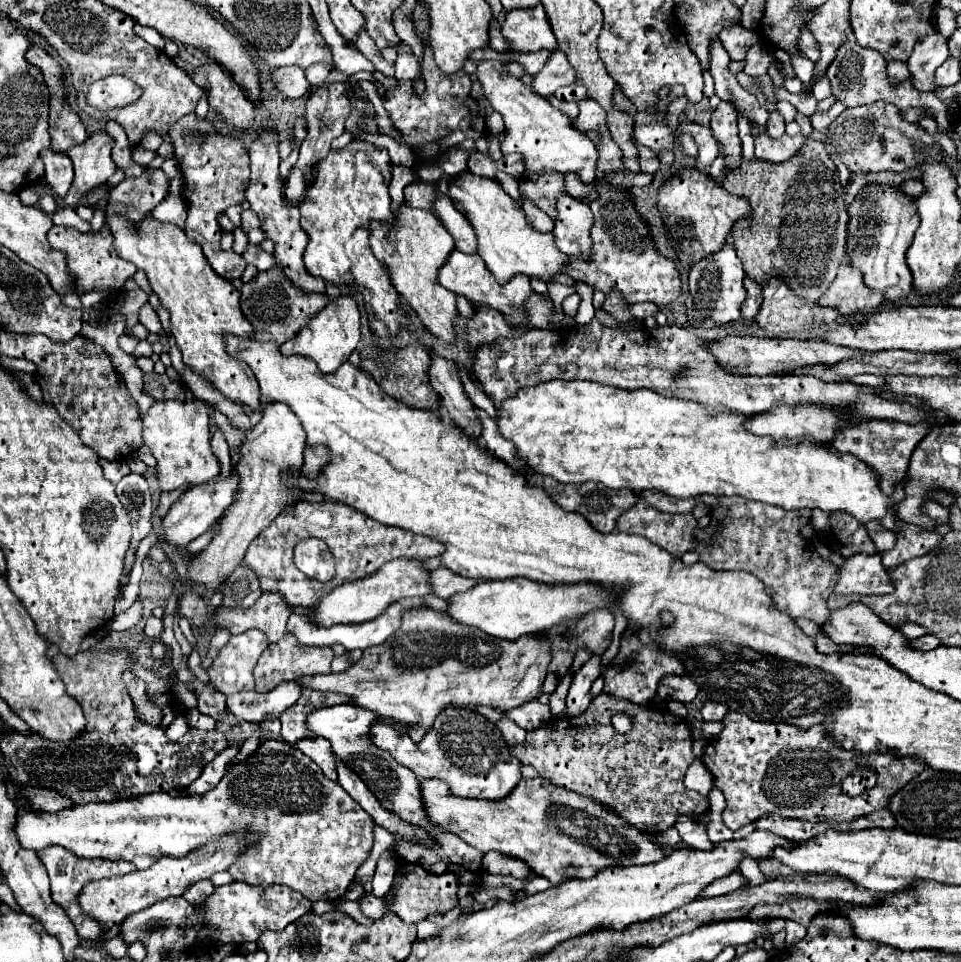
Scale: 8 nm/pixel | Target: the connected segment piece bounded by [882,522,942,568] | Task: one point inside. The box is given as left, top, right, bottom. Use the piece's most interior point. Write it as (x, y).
(912, 542)

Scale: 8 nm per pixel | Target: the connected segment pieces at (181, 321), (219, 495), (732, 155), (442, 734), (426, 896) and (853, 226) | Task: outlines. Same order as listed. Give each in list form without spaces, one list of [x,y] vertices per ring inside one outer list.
[[[112,216],[108,224],[114,234],[114,248],[118,256],[146,272],[154,294],[172,314],[172,336],[176,338],[184,364],[198,372],[228,400],[240,402],[248,412],[258,412],[260,388],[254,372],[246,366],[246,362],[232,358],[224,344],[224,336],[228,334],[240,338],[252,338],[254,334],[254,326],[240,310],[240,292],[230,282],[214,274],[210,264],[204,260],[202,248],[178,226],[162,224],[152,216],[144,218],[138,230],[122,216]]]
[[[238,474],[226,478],[226,482],[212,482],[210,486],[194,486],[186,494],[182,494],[168,510],[168,514],[162,518],[162,544],[170,544],[176,548],[182,548],[190,544],[194,538],[198,538],[202,532],[206,532],[226,510],[226,506],[234,500],[234,494],[238,492]]]
[[[722,102],[712,112],[712,120],[710,120],[712,134],[722,148],[722,154],[724,154],[724,160],[726,160],[724,166],[728,170],[736,170],[740,166],[740,154],[742,154],[736,120],[738,120],[738,116],[734,114],[734,106],[730,106],[726,102]]]
[[[446,708],[438,714],[430,732],[416,744],[406,732],[394,730],[384,722],[372,726],[370,738],[402,766],[418,774],[418,778],[440,778],[448,782],[452,794],[478,800],[504,800],[522,780],[522,762],[510,754],[502,732],[490,720],[486,726],[486,720],[488,718],[470,710]]]
[[[400,862],[396,868],[396,874],[400,874],[400,880],[396,880],[396,884],[392,884],[392,890],[386,896],[390,902],[390,912],[398,914],[398,918],[402,918],[404,922],[418,924],[422,920],[426,920],[428,914],[434,914],[434,912],[444,914],[450,908],[458,906],[458,894],[456,894],[458,884],[456,884],[456,876],[452,872],[434,876],[434,874],[428,874],[426,870],[422,870],[418,864]]]
[[[876,180],[862,188],[854,202],[848,206],[848,238],[846,258],[852,268],[860,270],[864,286],[872,292],[880,292],[886,304],[896,304],[912,292],[912,278],[906,266],[906,250],[910,248],[912,236],[920,224],[914,198],[906,196],[898,186],[880,184]]]

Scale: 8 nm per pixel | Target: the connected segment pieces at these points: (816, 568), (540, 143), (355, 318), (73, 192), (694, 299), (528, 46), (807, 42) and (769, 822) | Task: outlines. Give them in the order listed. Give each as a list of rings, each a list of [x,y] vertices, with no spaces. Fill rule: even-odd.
[[[642,498],[616,520],[616,530],[638,534],[664,548],[674,556],[688,550],[700,554],[700,562],[712,570],[744,570],[754,574],[764,586],[774,592],[774,606],[786,612],[792,620],[808,618],[816,624],[826,622],[826,600],[838,582],[838,568],[820,558],[798,530],[810,522],[808,510],[778,510],[744,498],[720,498],[720,506],[710,512],[710,526],[700,530],[692,513],[668,514],[648,506]]]
[[[482,60],[478,64],[476,76],[484,88],[484,94],[492,108],[502,114],[506,134],[500,142],[502,154],[518,152],[524,160],[526,170],[530,172],[558,172],[558,174],[578,174],[584,184],[592,184],[596,180],[596,160],[598,150],[594,142],[580,130],[576,130],[570,118],[556,108],[552,108],[540,94],[534,94],[532,86],[522,84],[518,78],[510,76],[504,70],[504,64]]]
[[[340,296],[340,298],[332,300],[322,312],[316,314],[310,320],[310,326],[306,330],[302,330],[302,334],[298,334],[290,342],[282,344],[280,354],[282,356],[292,356],[292,354],[306,356],[306,358],[314,360],[324,374],[332,374],[348,360],[348,356],[354,352],[358,340],[360,340],[360,312],[358,312],[358,306],[356,306],[354,298]]]
[[[96,132],[84,144],[68,150],[68,158],[74,164],[74,182],[68,196],[64,198],[66,206],[76,208],[88,192],[102,186],[116,172],[110,158],[112,144],[114,142],[110,142],[106,132]]]
[[[726,244],[718,254],[712,258],[706,258],[698,264],[692,266],[688,274],[688,296],[686,296],[686,322],[688,324],[700,324],[704,328],[720,326],[720,324],[730,324],[740,320],[740,306],[746,298],[744,290],[744,270],[734,254],[732,244]]]
[[[536,4],[534,8],[510,10],[502,24],[502,34],[510,42],[514,52],[536,52],[542,48],[556,48],[556,38],[550,30],[550,22],[542,4]]]
[[[802,28],[800,50],[802,50],[810,60],[814,60],[814,62],[818,62],[818,58],[820,58],[820,50],[818,50],[816,44],[818,44],[818,42],[816,42],[816,38],[812,36],[812,32],[810,32],[808,28]]]
[[[762,816],[758,822],[754,822],[754,826],[758,830],[770,830],[774,834],[780,834],[780,836],[794,840],[803,841],[814,836],[818,836],[823,832],[826,832],[832,825],[828,822],[812,823],[808,821],[784,818],[784,816]]]

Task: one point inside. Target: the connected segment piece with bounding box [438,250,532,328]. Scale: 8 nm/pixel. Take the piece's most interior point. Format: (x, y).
(467, 276)

